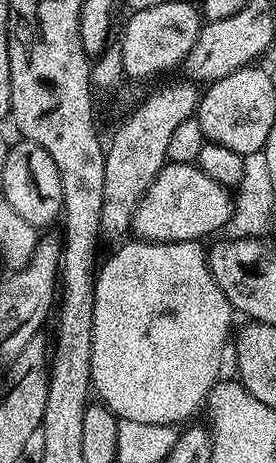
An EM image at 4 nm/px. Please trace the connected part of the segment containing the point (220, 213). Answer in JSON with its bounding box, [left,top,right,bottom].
[132,163,234,241]

